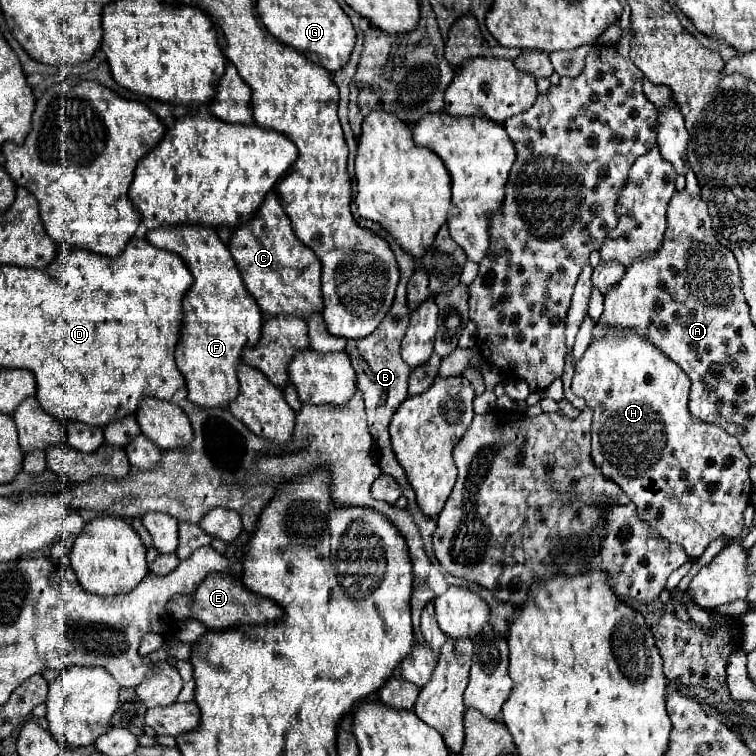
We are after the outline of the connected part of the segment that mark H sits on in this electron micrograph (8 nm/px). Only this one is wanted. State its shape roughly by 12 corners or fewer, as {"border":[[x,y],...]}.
{"border":[[609,333],[575,365],[591,457],[693,559],[741,537],[735,437],[687,375]]}

